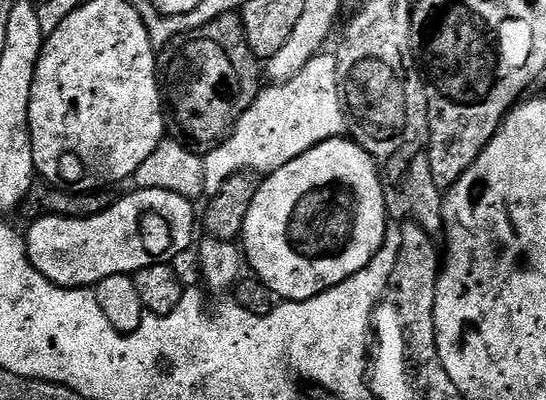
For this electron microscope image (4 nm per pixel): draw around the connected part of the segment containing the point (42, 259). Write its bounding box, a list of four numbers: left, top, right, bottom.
[26,190,198,288]

